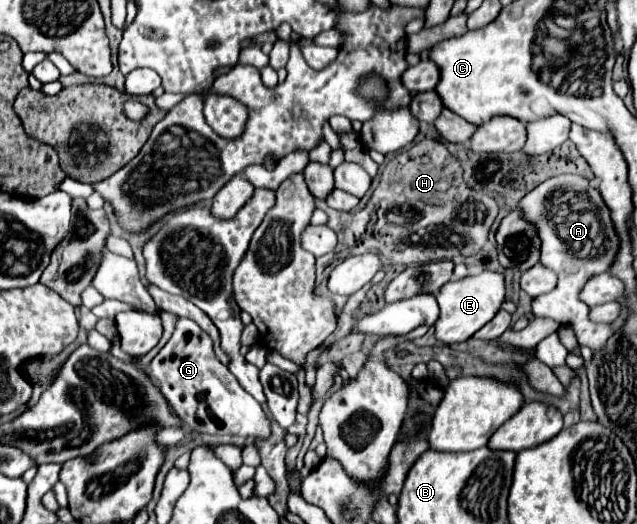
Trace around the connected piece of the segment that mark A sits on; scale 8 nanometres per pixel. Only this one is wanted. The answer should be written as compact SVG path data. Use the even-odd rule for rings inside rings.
M563 173L543 181L539 187L527 193L527 197L519 201L517 209L523 213L523 219L529 221L539 233L539 263L557 273L557 287L551 293L533 299L533 315L551 317L561 325L573 327L579 343L591 347L593 351L605 349L609 337L613 337L617 329L591 321L591 307L579 297L585 283L591 277L609 271L619 253L619 235L601 193L589 185L587 177Z

